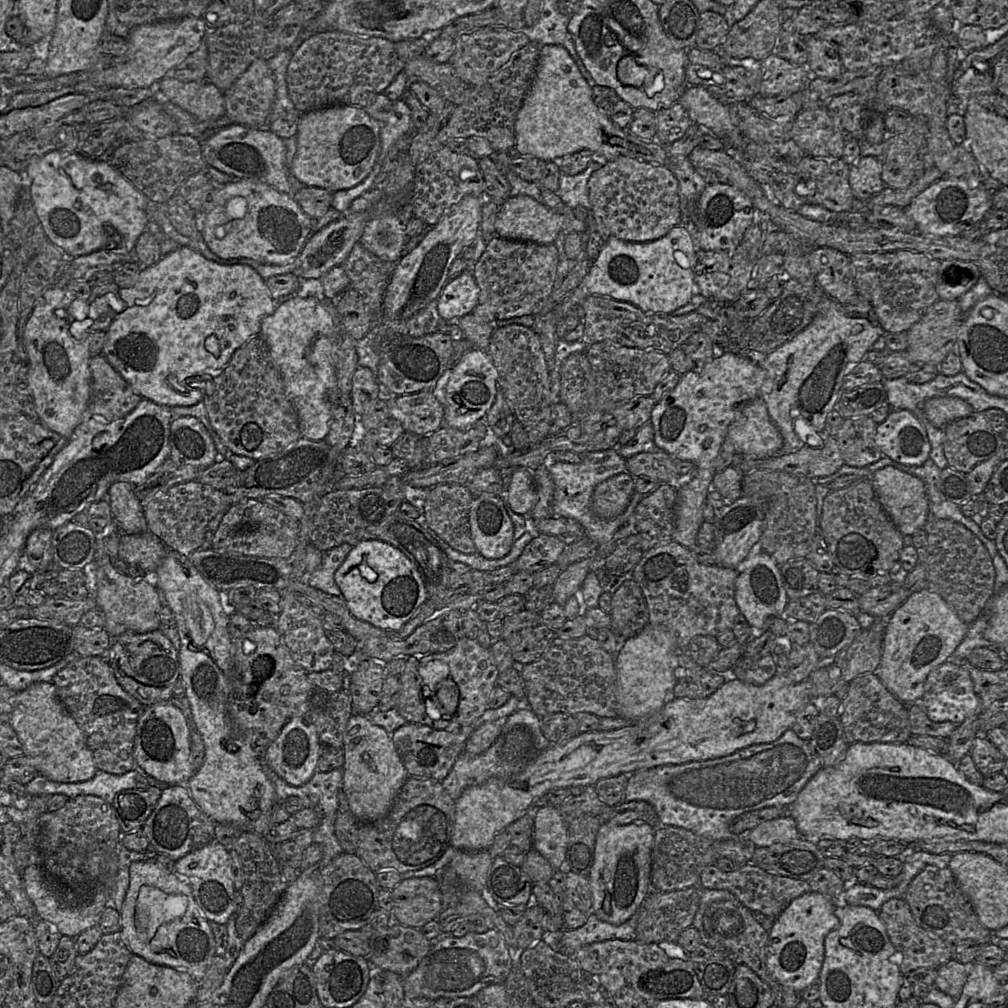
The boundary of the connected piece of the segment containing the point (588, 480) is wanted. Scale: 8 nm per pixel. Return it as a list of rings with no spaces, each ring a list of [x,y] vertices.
[[[651,422],[645,423],[637,429],[636,435],[625,445],[601,451],[588,452],[583,455],[581,463],[567,463],[561,461],[549,461],[548,470],[555,484],[552,515],[575,519],[584,529],[585,536],[591,539],[595,545],[601,545],[610,541],[615,533],[624,526],[639,502],[647,495],[635,492],[627,509],[618,517],[611,520],[598,518],[591,510],[591,498],[596,486],[620,473],[628,473],[626,459],[642,452],[658,452],[661,449],[654,441],[654,429]]]

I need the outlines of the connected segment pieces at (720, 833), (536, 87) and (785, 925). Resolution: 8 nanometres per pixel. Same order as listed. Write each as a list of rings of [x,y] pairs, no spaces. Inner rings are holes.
[[[789,728],[773,742],[754,744],[728,756],[679,765],[662,765],[631,773],[625,789],[625,802],[649,802],[664,826],[682,827],[714,840],[731,839],[737,837],[730,830],[730,824],[737,816],[769,806],[790,807],[821,767],[820,759],[810,743],[799,738]]]
[[[541,45],[538,63],[529,90],[517,114],[515,122],[515,149],[523,156],[534,156],[543,161],[554,161],[580,150],[588,149],[605,157],[607,161],[619,156],[640,159],[654,165],[667,164],[666,147],[657,140],[644,141],[627,128],[616,126],[609,116],[605,115],[593,102],[593,90],[579,71],[566,48],[560,45]]]
[[[810,891],[792,900],[776,918],[766,943],[766,964],[779,983],[802,992],[818,981],[825,956],[825,937],[839,926],[835,908],[835,901]]]

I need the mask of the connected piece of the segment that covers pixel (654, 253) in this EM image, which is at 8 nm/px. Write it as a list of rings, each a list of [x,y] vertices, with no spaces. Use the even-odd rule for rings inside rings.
[[[678,224],[669,230],[663,237],[647,241],[647,242],[633,242],[619,239],[615,236],[610,236],[604,241],[604,245],[600,251],[599,256],[594,262],[591,262],[591,267],[584,277],[580,285],[573,291],[573,293],[558,304],[551,312],[544,316],[534,315],[535,322],[533,329],[540,337],[541,347],[547,362],[548,373],[554,369],[554,358],[557,349],[558,340],[556,332],[556,325],[560,319],[564,319],[569,309],[575,305],[582,305],[585,299],[591,295],[610,296],[613,299],[629,302],[644,313],[667,313],[670,314],[674,310],[688,304],[693,296],[694,285],[694,268],[698,260],[696,260],[696,242],[690,236],[689,232],[683,225]],[[681,250],[684,252],[690,261],[690,267],[682,268],[675,261],[674,252]]]

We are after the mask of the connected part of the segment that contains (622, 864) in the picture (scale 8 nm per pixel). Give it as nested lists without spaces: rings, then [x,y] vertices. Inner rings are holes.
[[[604,821],[595,842],[595,855],[589,873],[592,891],[592,911],[599,919],[619,925],[627,921],[642,905],[651,891],[652,849],[655,828],[647,823],[617,825]]]

